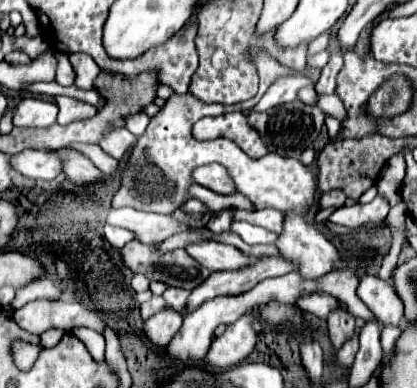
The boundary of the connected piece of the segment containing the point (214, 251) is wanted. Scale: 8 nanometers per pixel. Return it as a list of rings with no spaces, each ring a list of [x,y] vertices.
[[[204,239],[198,243],[190,243],[184,247],[186,253],[190,253],[200,265],[204,265],[210,271],[226,271],[226,269],[240,269],[246,267],[250,261],[232,245]]]

